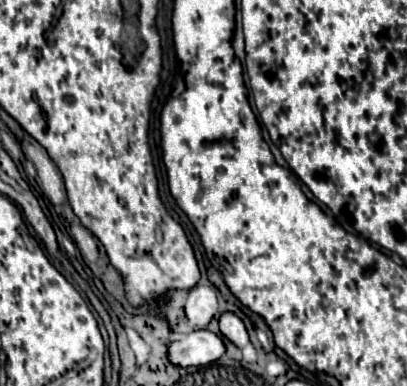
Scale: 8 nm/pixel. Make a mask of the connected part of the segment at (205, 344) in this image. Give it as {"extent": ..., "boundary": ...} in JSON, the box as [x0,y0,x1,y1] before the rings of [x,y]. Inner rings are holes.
{"extent":[168,331,224,367],"boundary":[[[192,331],[184,339],[168,343],[168,361],[176,367],[196,367],[218,361],[224,355],[224,343],[212,331]]]}

